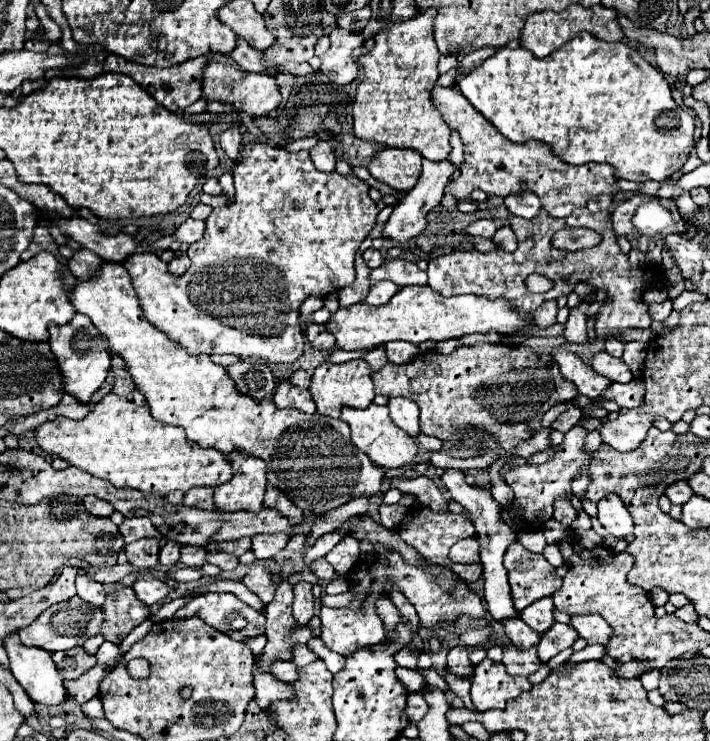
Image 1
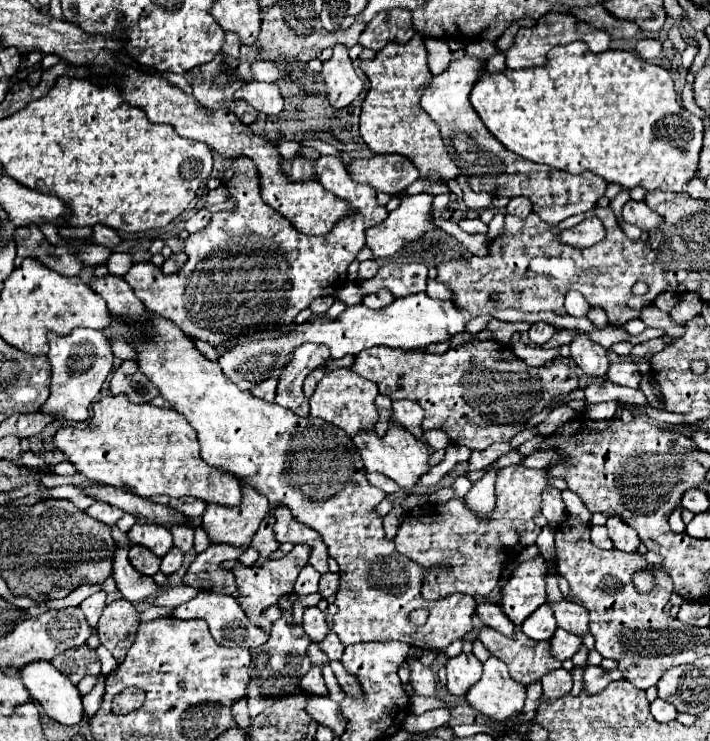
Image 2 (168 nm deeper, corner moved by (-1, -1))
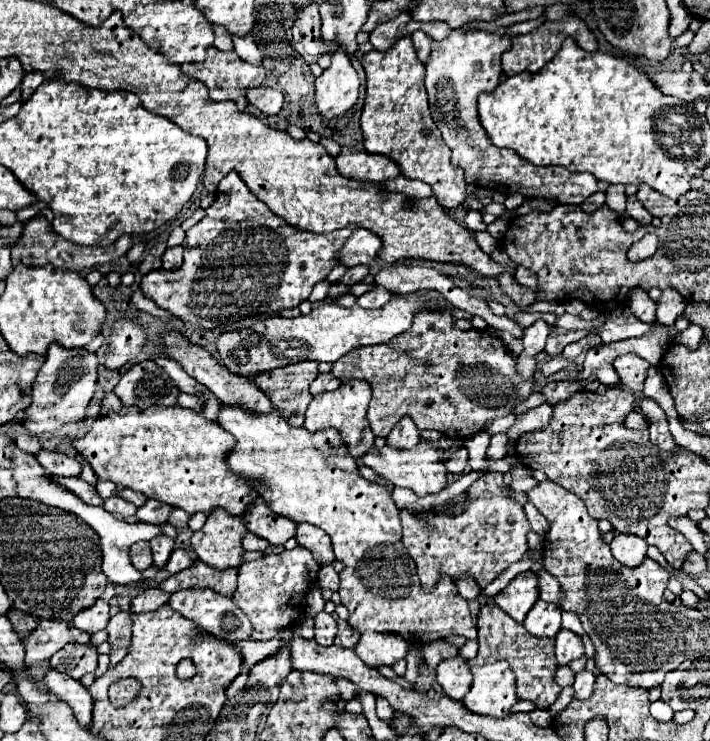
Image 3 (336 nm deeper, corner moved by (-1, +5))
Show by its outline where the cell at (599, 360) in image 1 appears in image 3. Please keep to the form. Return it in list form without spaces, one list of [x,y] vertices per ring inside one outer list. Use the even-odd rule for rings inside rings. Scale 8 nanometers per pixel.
[[[626,354],[626,356],[618,356],[614,360],[614,368],[620,376],[620,384],[630,388],[630,392],[640,392],[644,378],[646,378],[646,368],[650,364],[646,360],[642,360],[636,354]]]

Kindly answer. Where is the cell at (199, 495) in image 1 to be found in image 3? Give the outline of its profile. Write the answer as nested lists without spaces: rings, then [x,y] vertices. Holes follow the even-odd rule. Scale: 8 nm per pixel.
[[[148,500],[144,506],[138,508],[136,518],[138,518],[140,522],[160,524],[160,522],[166,522],[166,520],[168,520],[168,516],[170,516],[172,510],[174,510],[174,508],[170,508],[168,504],[162,504],[162,502],[158,502],[158,500]]]

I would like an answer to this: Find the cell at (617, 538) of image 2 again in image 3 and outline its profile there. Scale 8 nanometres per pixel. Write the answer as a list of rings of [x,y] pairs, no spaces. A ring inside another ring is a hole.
[[[612,530],[614,540],[610,544],[612,554],[618,562],[626,564],[626,566],[638,566],[644,558],[646,558],[646,540],[638,538],[638,536],[630,536],[630,534],[622,534]]]

